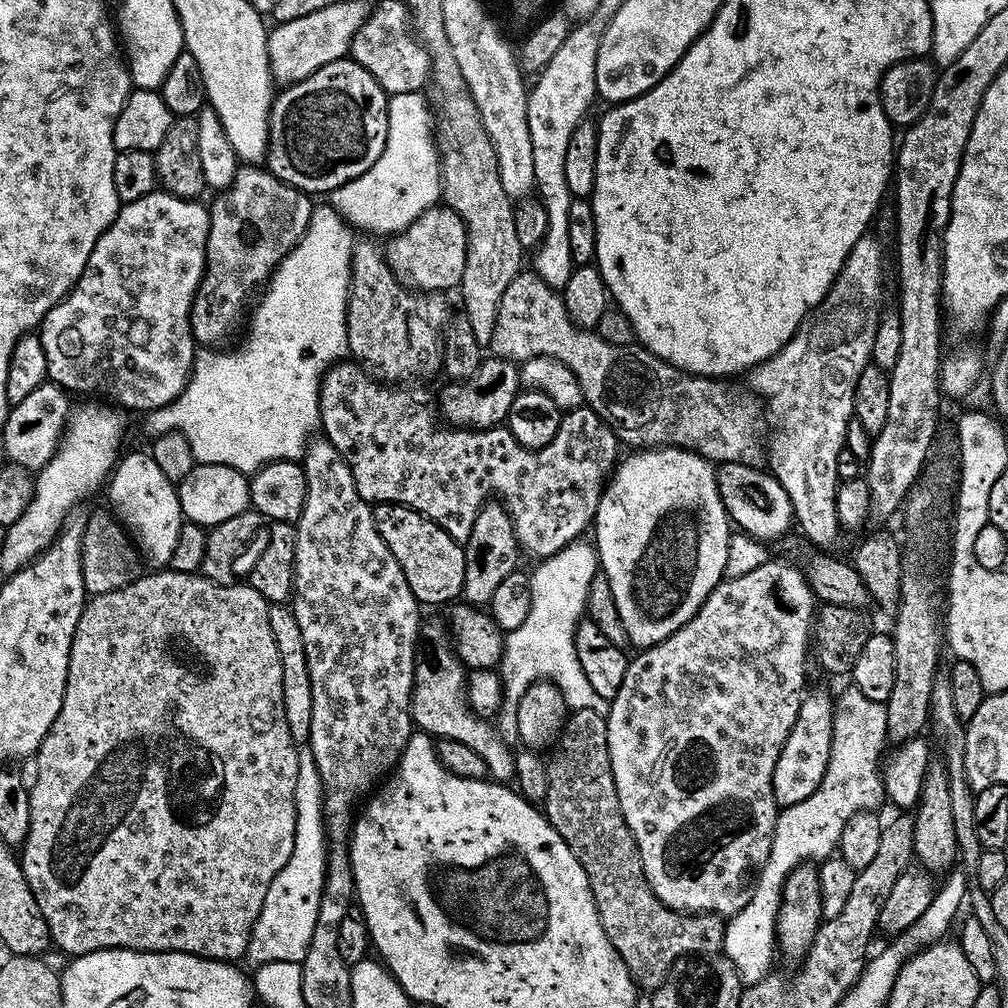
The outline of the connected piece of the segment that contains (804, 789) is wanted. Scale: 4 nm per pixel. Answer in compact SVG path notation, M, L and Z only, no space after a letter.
M809 691L801 700L798 719L782 746L782 754L778 754L778 766L774 766L774 798L781 809L806 802L818 790L830 762L833 707L833 697L824 692Z

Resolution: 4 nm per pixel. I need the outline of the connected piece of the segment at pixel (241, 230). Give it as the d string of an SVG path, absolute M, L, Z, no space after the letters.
M240 166L236 177L230 182L228 188L221 191L216 196L217 200L208 208L210 234L206 238L205 273L194 294L194 302L190 310L190 326L197 345L223 345L220 343L231 334L232 327L240 319L242 319L241 321L245 319L244 303L251 298L252 291L256 287L259 289L284 261L286 254L290 254L290 250L294 250L294 246L302 238L312 217L314 201L309 193L282 182L280 177L274 175L271 170L262 172L258 168L260 167Z

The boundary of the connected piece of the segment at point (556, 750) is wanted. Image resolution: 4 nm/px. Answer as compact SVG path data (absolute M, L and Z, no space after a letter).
M575 710L569 715L560 737L550 749L552 757L549 755L546 760L548 789L542 811L554 826L554 830L558 830L562 842L566 842L574 858L578 858L582 870L586 870L586 878L594 894L594 906L598 910L602 930L606 930L606 938L610 938L622 962L626 962L626 970L630 970L633 982L641 989L654 990L668 976L673 964L685 955L684 928L712 928L718 924L718 920L711 914L675 912L672 908L667 908L654 894L652 884L644 873L634 834L630 834L630 826L626 826L626 818L618 802L618 790L614 786L614 774L610 770L607 729L606 717L594 714L594 710Z

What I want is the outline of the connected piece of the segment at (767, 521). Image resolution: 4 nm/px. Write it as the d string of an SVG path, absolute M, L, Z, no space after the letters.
M728 462L716 473L716 485L728 511L729 521L736 524L741 533L754 536L761 542L769 542L777 536L783 537L793 527L794 513L786 490L776 481L775 476L759 472L744 462Z

